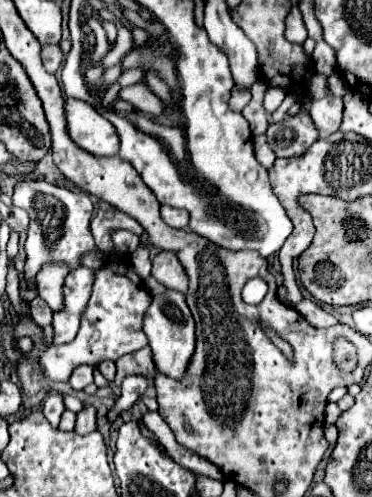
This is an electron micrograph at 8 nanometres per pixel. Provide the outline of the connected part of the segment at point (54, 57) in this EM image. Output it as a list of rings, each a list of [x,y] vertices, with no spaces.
[[[42,46],[42,62],[48,72],[56,74],[56,70],[64,64],[64,58],[66,54],[62,52],[60,46]]]

